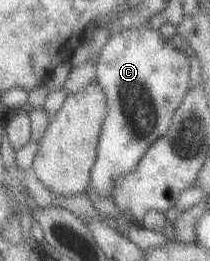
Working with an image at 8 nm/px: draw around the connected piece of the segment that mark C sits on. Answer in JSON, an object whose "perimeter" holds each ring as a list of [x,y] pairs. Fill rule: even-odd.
{"perimeter":[[[143,23],[112,33],[96,62],[93,80],[105,94],[106,114],[88,185],[93,195],[108,199],[113,195],[113,182],[129,173],[149,145],[168,130],[173,112],[188,92],[189,59],[169,45],[159,30],[153,31]]]}

